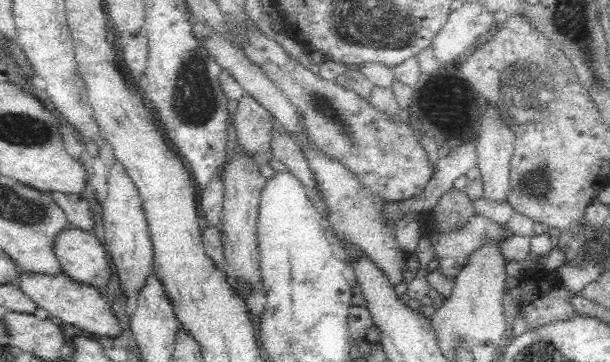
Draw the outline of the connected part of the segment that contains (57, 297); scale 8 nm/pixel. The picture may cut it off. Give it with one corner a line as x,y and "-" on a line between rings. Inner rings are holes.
24,273
19,285
25,294
28,294
34,302
38,302
40,307
48,311
49,317
56,321
62,320
66,324
75,325
84,331
110,337
110,339
122,337
120,321
118,321
114,309
110,307
110,303
104,299
103,293
99,292
99,288
87,283
76,283
65,273
56,275
56,277

